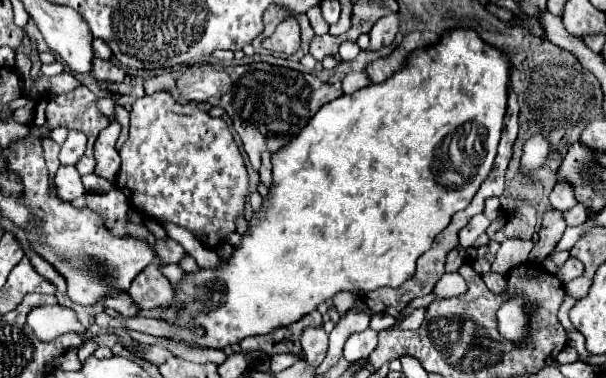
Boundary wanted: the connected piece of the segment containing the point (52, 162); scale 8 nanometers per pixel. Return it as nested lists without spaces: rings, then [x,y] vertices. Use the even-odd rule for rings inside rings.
[[[44,137],[42,139],[42,147],[44,147],[44,159],[46,159],[46,165],[48,165],[48,175],[50,175],[50,193],[52,195],[58,195],[54,191],[54,171],[58,171],[58,167],[60,167],[60,163],[58,163],[60,145],[56,145],[52,139]]]

